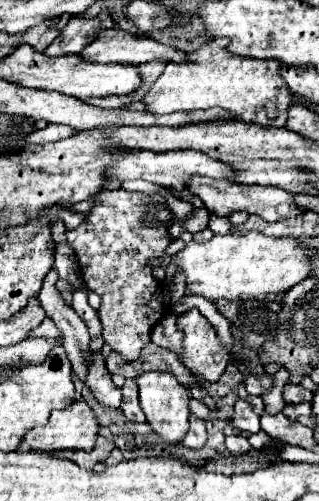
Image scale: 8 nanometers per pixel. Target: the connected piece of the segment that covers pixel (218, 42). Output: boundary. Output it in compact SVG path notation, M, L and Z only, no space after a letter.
M224 38L208 40L198 50L190 52L184 64L168 62L164 74L154 82L144 98L146 110L158 116L178 110L190 112L220 106L230 112L230 118L240 118L260 126L284 126L288 108L292 104L290 88L280 76L280 68L284 64L278 60L240 58L228 52L226 46L228 40Z

